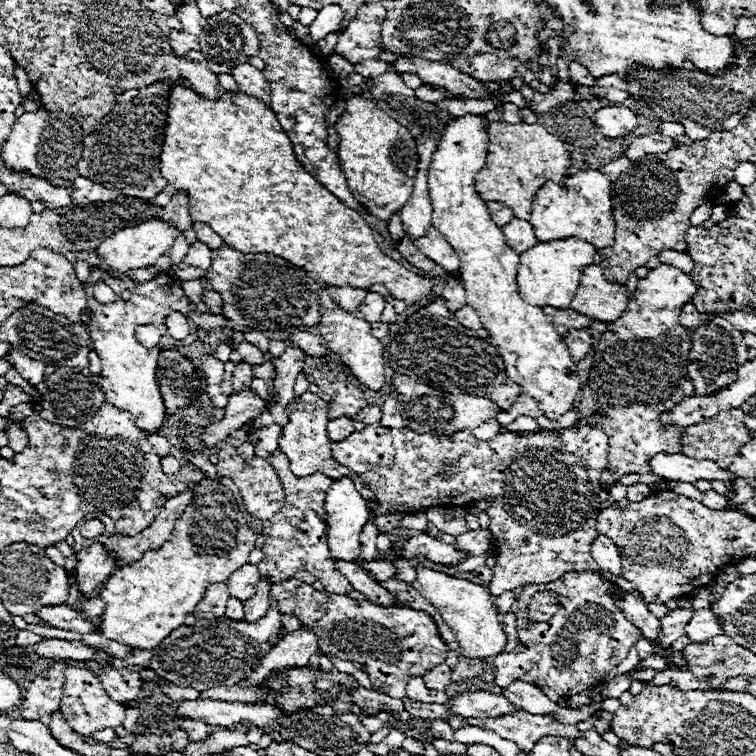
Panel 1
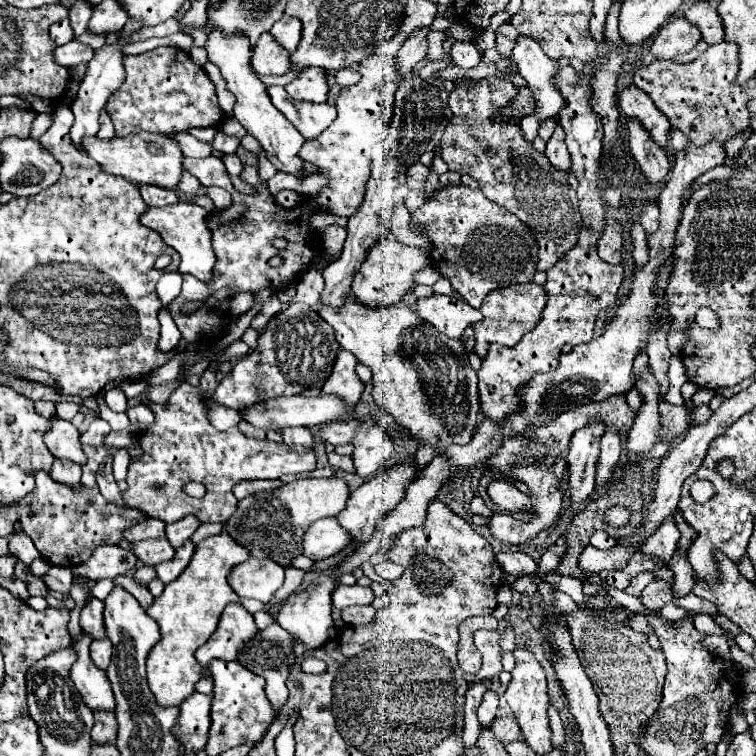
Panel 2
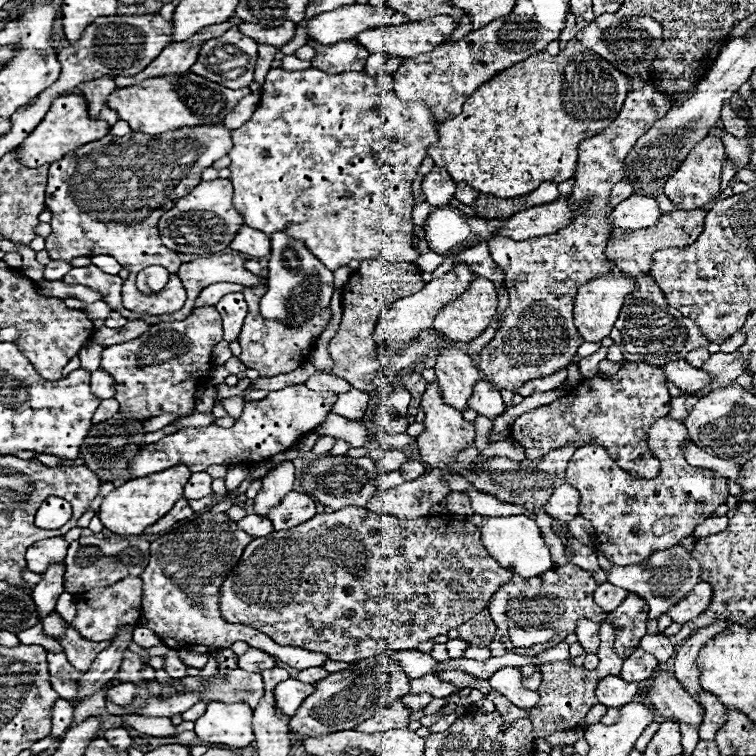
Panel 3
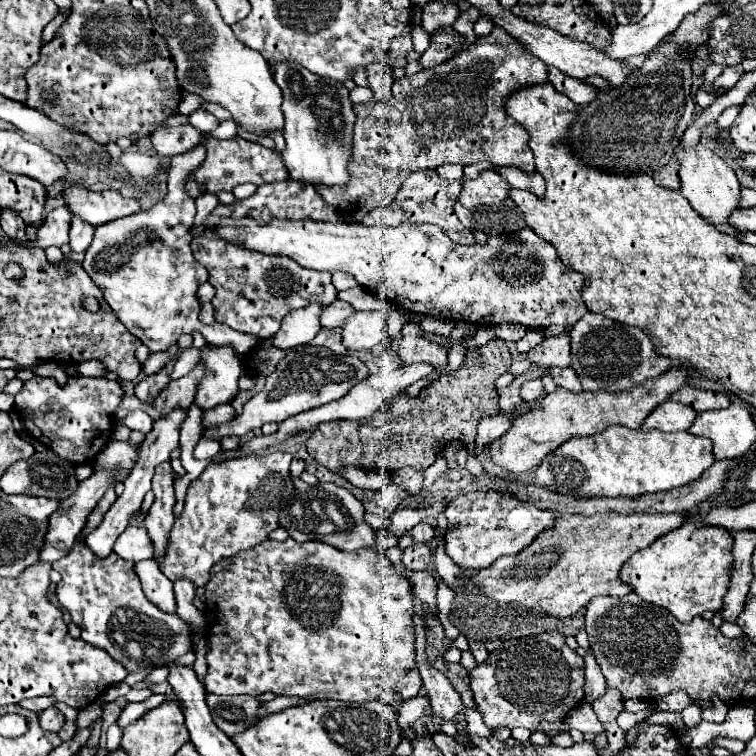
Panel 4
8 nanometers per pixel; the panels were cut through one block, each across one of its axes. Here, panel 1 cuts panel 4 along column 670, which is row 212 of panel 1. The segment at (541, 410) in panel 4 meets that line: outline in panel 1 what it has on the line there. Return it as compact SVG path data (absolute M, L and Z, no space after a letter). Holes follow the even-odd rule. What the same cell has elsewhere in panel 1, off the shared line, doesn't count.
M352 96L346 100L346 112L336 122L336 132L340 136L336 154L342 172L346 174L346 184L354 198L370 210L372 216L388 220L398 212L412 194L416 176L416 142L412 134L392 120L384 110L380 110L374 100Z

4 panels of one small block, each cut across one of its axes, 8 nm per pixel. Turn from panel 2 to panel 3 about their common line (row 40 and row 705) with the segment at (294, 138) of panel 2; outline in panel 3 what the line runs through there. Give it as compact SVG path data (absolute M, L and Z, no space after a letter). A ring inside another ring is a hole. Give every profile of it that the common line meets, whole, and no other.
M208 702L206 712L196 720L194 732L204 742L246 748L254 742L252 708L244 702Z

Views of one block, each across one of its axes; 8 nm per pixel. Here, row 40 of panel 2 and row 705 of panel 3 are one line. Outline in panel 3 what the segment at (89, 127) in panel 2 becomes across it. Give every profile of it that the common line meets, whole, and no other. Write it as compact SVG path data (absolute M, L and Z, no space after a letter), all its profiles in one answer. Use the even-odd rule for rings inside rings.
M126 682L126 684L118 684L106 690L106 700L118 704L118 706L128 706L136 696L136 686Z

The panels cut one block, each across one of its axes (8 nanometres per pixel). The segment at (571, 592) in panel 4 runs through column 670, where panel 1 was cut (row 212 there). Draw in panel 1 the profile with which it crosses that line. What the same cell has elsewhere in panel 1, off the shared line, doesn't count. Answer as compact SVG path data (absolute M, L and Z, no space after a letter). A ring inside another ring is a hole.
M504 120L500 122L488 122L486 132L490 134L488 146L486 146L486 166L476 176L476 190L482 194L482 198L504 202L512 208L516 218L528 220L532 212L532 200L538 188L546 180L562 182L562 178L570 176L570 154L562 146L562 142L552 136L544 126L540 124L508 124Z

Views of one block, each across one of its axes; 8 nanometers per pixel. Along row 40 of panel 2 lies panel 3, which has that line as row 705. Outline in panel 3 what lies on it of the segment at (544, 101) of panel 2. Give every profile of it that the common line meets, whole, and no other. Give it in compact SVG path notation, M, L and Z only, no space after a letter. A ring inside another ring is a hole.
M502 668L492 674L490 684L494 690L498 690L502 696L506 696L512 704L516 704L522 710L532 710L538 702L538 694L532 690L526 690L522 686L520 678L520 668Z

